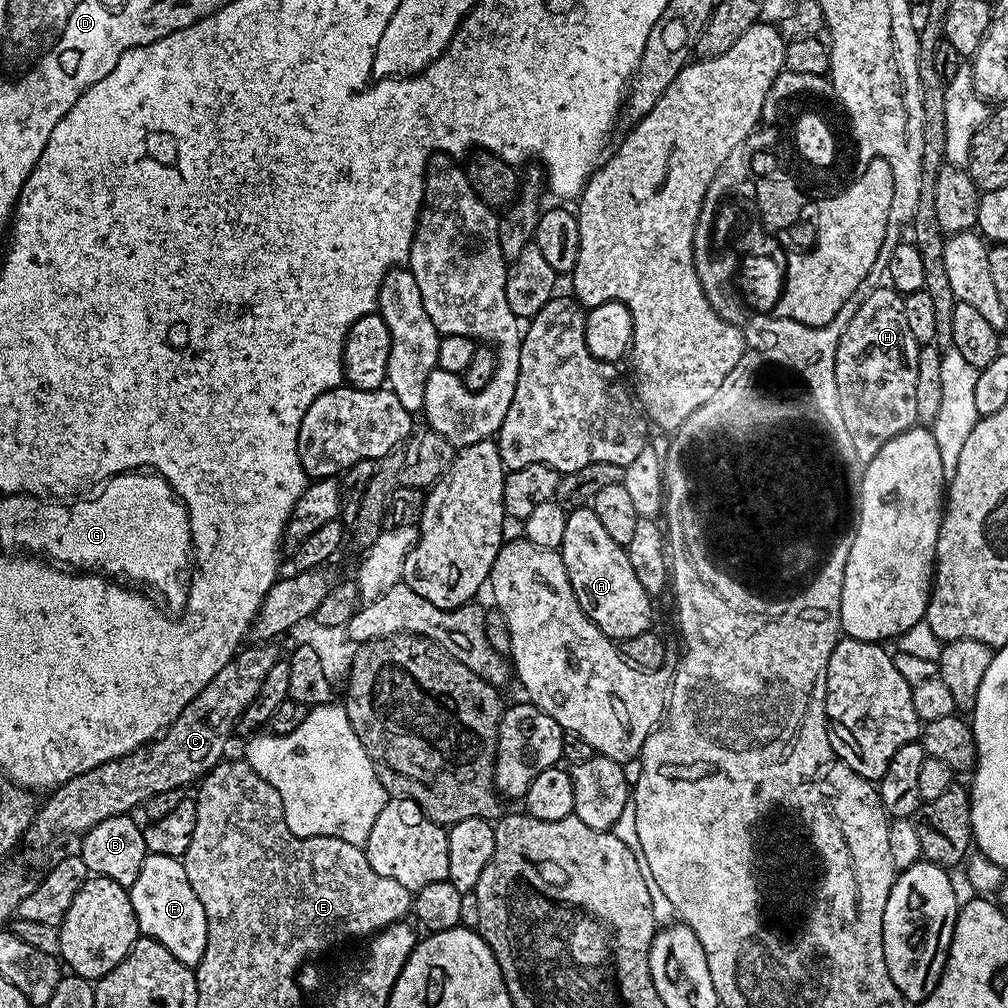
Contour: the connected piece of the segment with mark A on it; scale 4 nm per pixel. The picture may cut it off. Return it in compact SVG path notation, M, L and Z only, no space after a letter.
M590 506L574 508L568 512L566 518L566 534L562 534L562 542L559 546L559 554L566 566L566 574L570 578L570 586L580 603L580 609L602 630L602 634L613 642L619 642L626 638L634 638L634 634L642 634L653 627L652 604L653 597L642 590L642 582L634 575L634 566L630 566L625 545L614 542L602 522L598 522L598 514Z

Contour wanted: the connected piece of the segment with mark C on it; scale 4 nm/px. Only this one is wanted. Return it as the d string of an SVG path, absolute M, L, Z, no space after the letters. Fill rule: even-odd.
M256 642L253 648L241 647L240 651L233 656L218 674L199 694L193 698L182 710L180 717L169 728L164 729L156 739L145 744L144 747L134 750L117 760L102 762L102 766L94 766L94 770L86 770L86 774L78 774L70 778L59 788L51 793L48 801L41 803L36 810L36 819L24 834L23 843L32 848L48 848L51 844L59 842L63 836L83 837L98 822L102 822L111 816L131 813L131 808L139 809L144 801L149 800L154 794L162 794L166 790L175 788L187 789L187 784L195 785L207 776L208 771L221 760L225 759L228 748L228 739L232 731L237 731L240 715L254 702L258 690L262 690L262 682L266 682L266 674L270 666L274 666L282 659L279 643Z

